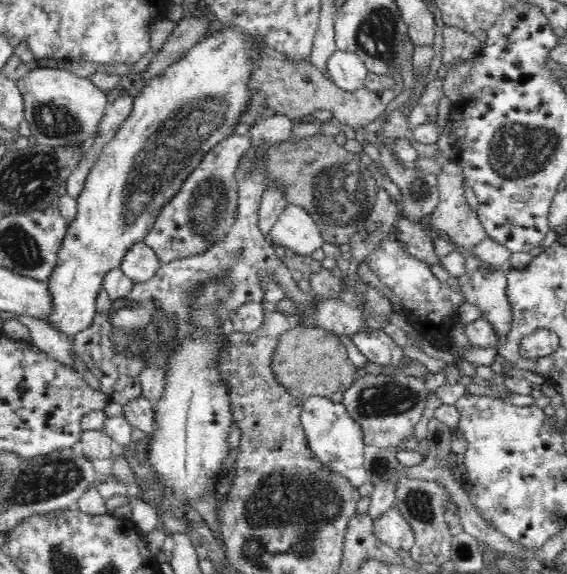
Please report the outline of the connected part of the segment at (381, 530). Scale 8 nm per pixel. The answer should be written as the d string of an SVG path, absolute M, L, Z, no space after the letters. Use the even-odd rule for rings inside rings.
M391 507L375 517L374 529L378 538L392 546L396 552L400 549L410 551L415 543L414 530L398 507Z

